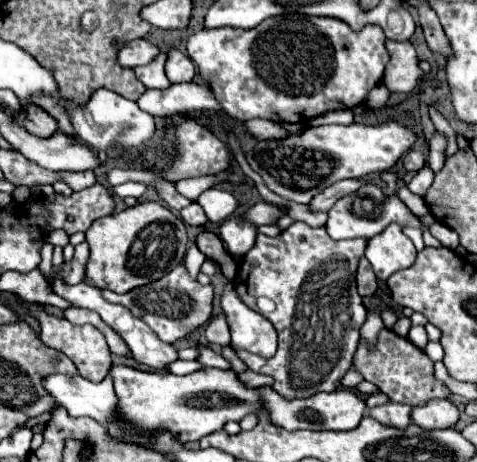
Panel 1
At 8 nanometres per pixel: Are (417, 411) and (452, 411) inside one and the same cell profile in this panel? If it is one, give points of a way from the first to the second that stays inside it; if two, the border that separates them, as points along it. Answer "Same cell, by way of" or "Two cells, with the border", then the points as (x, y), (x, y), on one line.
Same cell, by way of (434, 408)

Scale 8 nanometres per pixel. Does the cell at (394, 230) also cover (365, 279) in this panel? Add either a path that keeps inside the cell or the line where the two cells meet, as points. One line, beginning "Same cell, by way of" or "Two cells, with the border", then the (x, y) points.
Two cells, with the border (363, 257), (366, 257), (368, 259), (368, 262), (372, 265), (374, 274), (377, 276), (378, 280)

